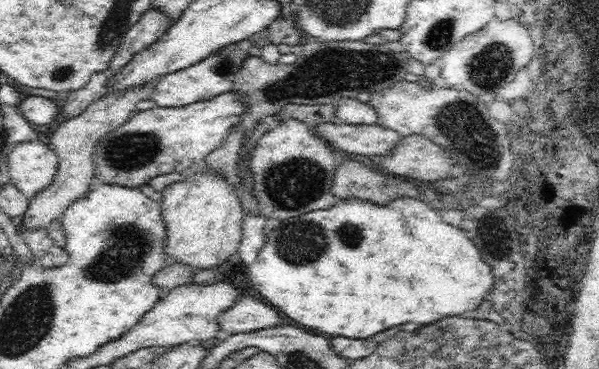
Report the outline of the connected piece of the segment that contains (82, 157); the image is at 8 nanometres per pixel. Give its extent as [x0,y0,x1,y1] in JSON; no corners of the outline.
[20,78,159,231]

